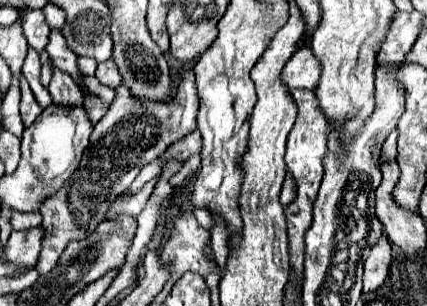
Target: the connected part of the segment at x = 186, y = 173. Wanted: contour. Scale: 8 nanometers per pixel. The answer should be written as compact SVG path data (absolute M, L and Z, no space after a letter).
M197 154L196 157L190 157L188 161L184 161L184 165L182 165L182 169L174 175L174 177L170 177L170 185L172 187L178 187L186 177L190 177L190 175L196 175L198 173L198 169L201 169L201 156Z

